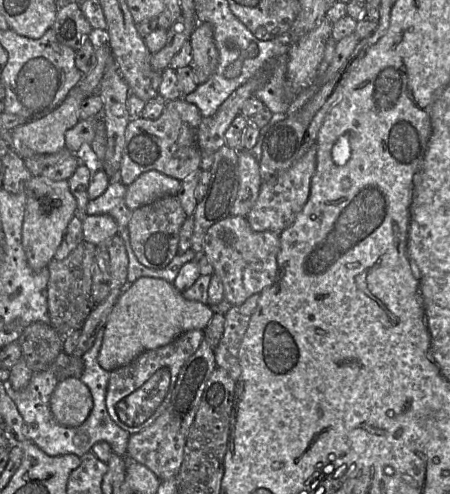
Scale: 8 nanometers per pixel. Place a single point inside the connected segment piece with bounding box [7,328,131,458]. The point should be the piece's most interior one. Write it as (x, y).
(33, 403)

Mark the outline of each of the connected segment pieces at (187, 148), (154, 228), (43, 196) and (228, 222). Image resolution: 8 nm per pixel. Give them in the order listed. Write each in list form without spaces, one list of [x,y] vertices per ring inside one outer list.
[[[178,98],[166,102],[161,116],[156,120],[143,117],[130,120],[125,132],[120,182],[129,186],[142,173],[150,170],[183,181],[200,169],[202,152],[197,144],[197,131],[202,118],[196,105]]]
[[[166,195],[132,211],[127,226],[138,261],[151,269],[165,268],[178,254],[179,233],[187,215],[176,195]]]
[[[41,175],[33,176],[29,180],[25,194],[22,247],[29,267],[34,271],[40,271],[54,258],[70,220],[77,213],[77,202],[70,192],[67,180],[52,181]]]
[[[229,216],[212,225],[206,232],[203,252],[213,265],[214,274],[222,281],[224,299],[232,306],[241,305],[254,294],[271,286],[278,275],[277,256],[280,250],[280,233],[256,232],[247,218]]]

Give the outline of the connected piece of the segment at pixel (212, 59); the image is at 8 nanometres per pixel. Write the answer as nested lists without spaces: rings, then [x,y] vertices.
[[[198,23],[191,34],[190,42],[192,61],[189,66],[194,72],[197,85],[203,84],[215,72],[219,61],[211,24]]]

